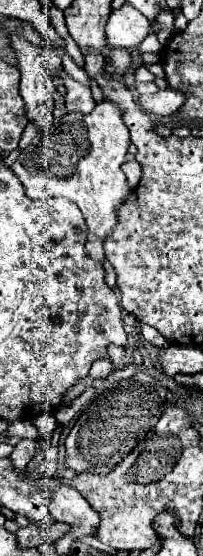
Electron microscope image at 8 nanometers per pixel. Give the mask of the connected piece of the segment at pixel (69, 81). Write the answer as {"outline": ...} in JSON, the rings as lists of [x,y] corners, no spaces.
{"outline":[[[59,70],[57,76],[63,80],[63,86],[67,88],[65,106],[67,106],[69,112],[91,112],[91,108],[95,108],[95,100],[91,98],[89,86],[79,84],[65,70]]]}

